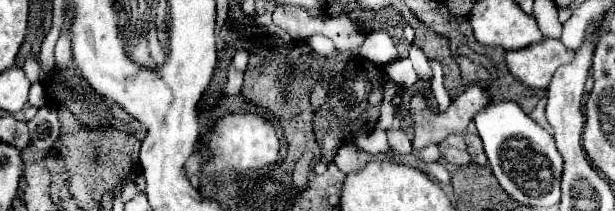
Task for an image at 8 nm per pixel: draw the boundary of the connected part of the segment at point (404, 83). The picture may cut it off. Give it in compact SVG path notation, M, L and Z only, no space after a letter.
M409 58L398 59L384 66L385 73L389 78L401 85L403 88L413 86L419 78L413 68Z

